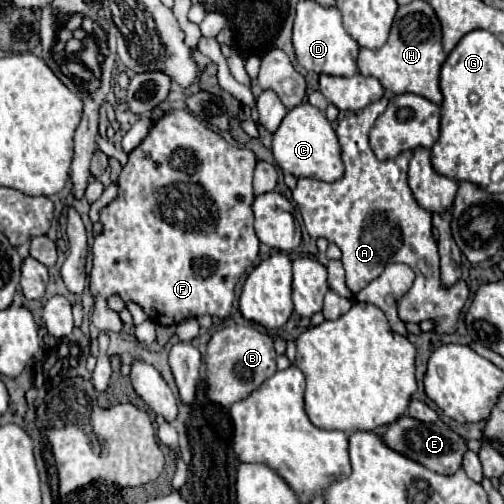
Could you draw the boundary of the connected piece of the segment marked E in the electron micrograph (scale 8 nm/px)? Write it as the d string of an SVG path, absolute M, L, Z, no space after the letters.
M408 416L398 418L396 424L392 424L386 430L384 440L386 440L386 444L390 444L390 448L402 452L404 456L408 456L412 460L418 460L422 466L426 466L438 474L444 474L444 476L450 476L456 470L460 470L462 458L468 452L468 444L464 442L464 438L458 432L454 432L452 428L448 428L446 424L442 424L442 422L426 424L426 422L408 418Z

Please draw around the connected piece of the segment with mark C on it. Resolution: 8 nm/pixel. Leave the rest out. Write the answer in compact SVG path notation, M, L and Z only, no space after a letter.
M302 102L300 106L288 110L288 114L284 116L284 120L280 122L278 130L272 136L272 154L276 164L284 172L294 174L296 178L312 176L324 182L334 182L344 172L340 160L340 144L332 124L318 108L310 106L308 102Z

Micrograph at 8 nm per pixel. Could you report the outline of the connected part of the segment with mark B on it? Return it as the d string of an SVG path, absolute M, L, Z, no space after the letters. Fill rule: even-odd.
M230 324L212 334L206 352L208 398L212 402L228 408L230 404L234 404L234 400L246 398L274 372L276 372L276 352L272 338L268 334L262 334L252 326L238 326L238 324Z

